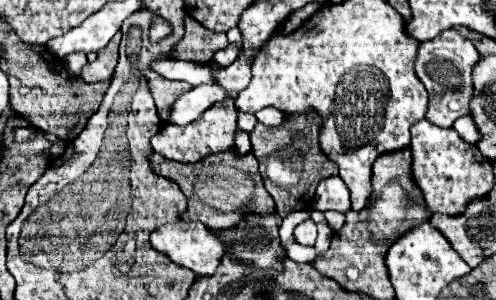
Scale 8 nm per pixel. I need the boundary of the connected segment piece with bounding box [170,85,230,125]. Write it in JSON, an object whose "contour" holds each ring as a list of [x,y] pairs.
{"contour":[[[220,85],[194,87],[192,91],[188,91],[188,93],[184,93],[182,97],[176,99],[176,103],[172,105],[170,123],[174,123],[174,125],[188,125],[202,111],[206,111],[208,107],[216,105],[218,101],[222,101],[226,97],[230,97],[230,93],[226,89],[222,89]]]}

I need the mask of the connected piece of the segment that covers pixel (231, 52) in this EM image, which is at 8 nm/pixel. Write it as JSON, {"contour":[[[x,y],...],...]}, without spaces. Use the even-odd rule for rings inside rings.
{"contour":[[[228,45],[226,49],[220,49],[220,51],[216,51],[216,55],[214,55],[214,61],[220,65],[220,67],[228,67],[228,65],[232,65],[234,61],[236,61],[236,57],[240,55],[240,47],[238,45]]]}

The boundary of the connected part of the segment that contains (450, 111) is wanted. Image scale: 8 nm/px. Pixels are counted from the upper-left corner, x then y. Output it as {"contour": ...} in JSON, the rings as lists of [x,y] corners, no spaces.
{"contour":[[[458,29],[442,31],[436,39],[420,43],[414,69],[428,91],[426,119],[430,123],[438,127],[452,127],[458,117],[470,115],[468,103],[472,99],[472,67],[478,63],[478,59],[480,55],[472,41],[464,39]]]}

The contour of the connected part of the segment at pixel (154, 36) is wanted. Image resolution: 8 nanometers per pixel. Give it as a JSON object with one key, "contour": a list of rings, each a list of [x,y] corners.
{"contour":[[[156,17],[154,19],[154,23],[152,23],[152,27],[150,27],[150,39],[152,41],[160,41],[160,39],[164,39],[166,35],[170,35],[170,25],[164,21],[164,19],[160,19],[160,17]]]}

